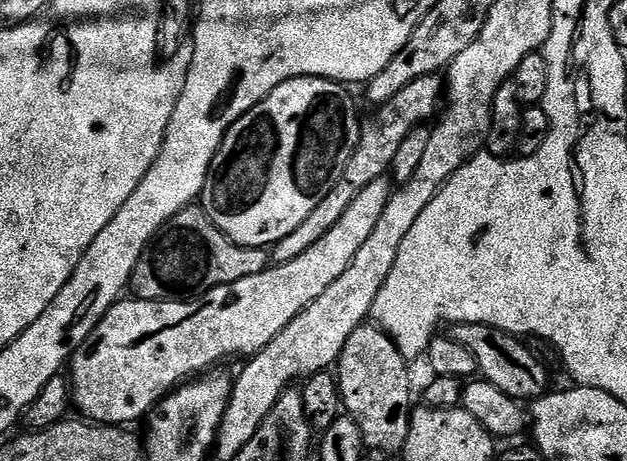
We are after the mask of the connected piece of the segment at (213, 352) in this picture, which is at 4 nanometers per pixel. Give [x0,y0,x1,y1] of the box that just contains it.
[68,177,392,425]

